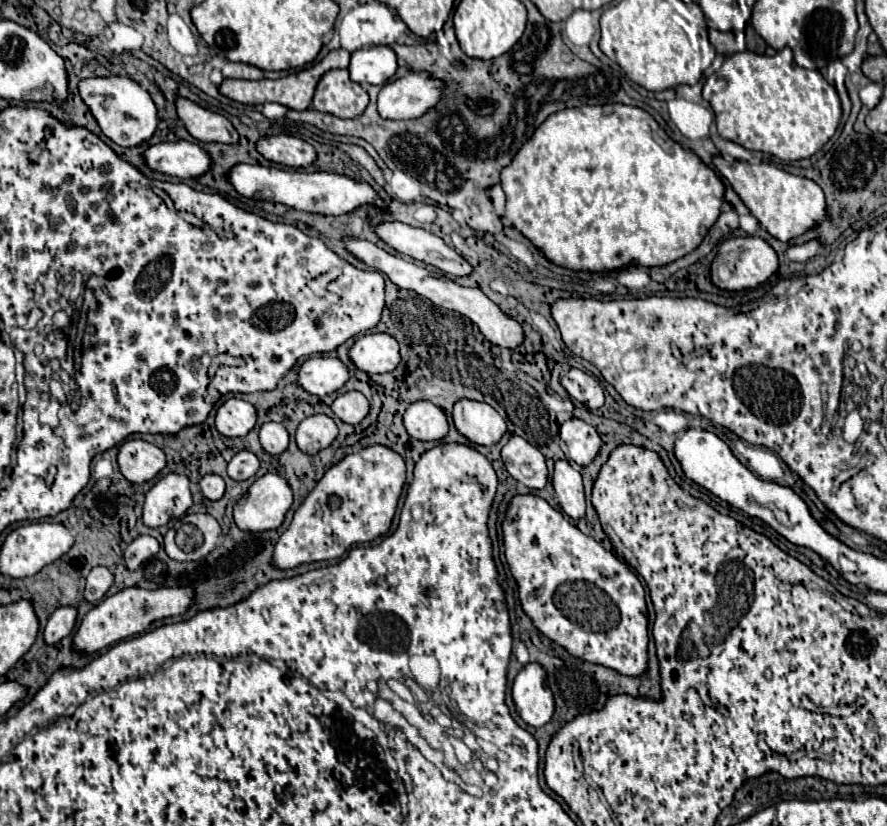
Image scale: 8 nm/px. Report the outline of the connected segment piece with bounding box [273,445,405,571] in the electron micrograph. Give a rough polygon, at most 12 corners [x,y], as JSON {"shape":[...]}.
{"shape":[[373,445],[321,477],[273,565],[339,559],[391,527],[405,461]]}

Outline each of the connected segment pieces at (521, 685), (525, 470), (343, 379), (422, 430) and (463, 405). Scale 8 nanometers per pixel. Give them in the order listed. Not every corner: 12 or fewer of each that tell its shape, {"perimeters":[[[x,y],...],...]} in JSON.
{"perimeters":[[[527,663],[513,683],[513,701],[531,727],[551,721],[555,703],[545,669]],[[513,435],[501,449],[509,475],[545,489],[547,467],[537,447]],[[311,357],[299,385],[319,397],[339,391],[349,369],[337,357]],[[411,403],[403,421],[419,441],[441,441],[449,433],[443,409]],[[457,401],[453,421],[473,445],[505,435],[501,415],[477,401]]]}

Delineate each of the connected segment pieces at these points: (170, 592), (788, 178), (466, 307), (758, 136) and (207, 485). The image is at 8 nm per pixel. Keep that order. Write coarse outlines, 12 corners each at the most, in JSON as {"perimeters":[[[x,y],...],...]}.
{"perimeters":[[[193,587],[123,589],[73,635],[91,655],[193,607]],[[713,159],[779,241],[817,227],[823,189],[779,167]],[[369,241],[345,247],[395,285],[471,319],[489,343],[523,345],[523,327],[481,289],[389,255]],[[789,49],[729,55],[703,99],[717,131],[785,161],[815,155],[841,101]],[[219,475],[201,479],[203,497],[219,501],[225,493],[225,483]]]}

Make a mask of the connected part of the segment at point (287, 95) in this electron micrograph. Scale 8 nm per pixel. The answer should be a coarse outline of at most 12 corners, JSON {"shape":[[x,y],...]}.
{"shape":[[351,53],[319,63],[281,79],[225,79],[219,91],[243,105],[311,107],[319,79],[349,67]]}

